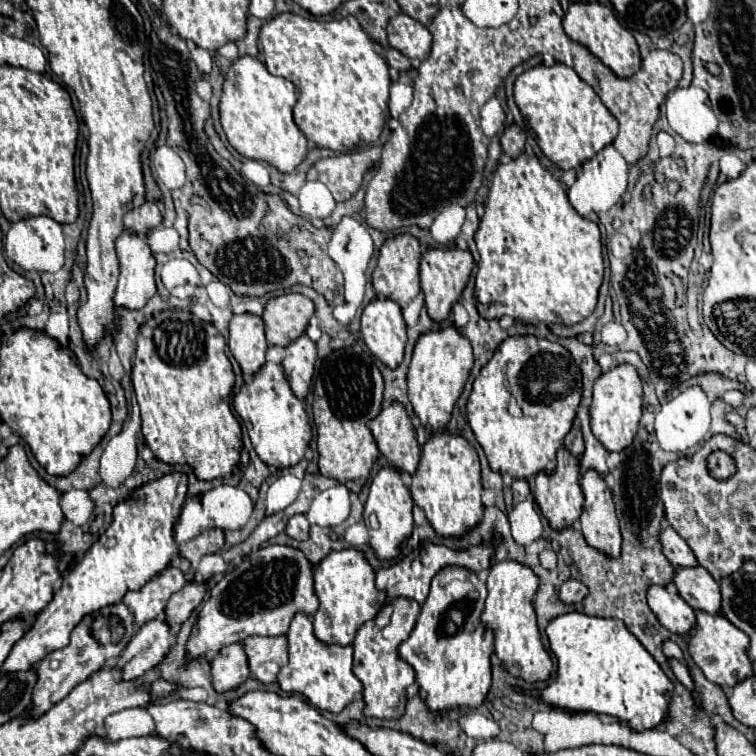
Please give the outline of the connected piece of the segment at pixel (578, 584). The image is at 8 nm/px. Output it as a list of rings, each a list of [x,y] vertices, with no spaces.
[[[570,577],[570,579],[562,585],[562,589],[560,589],[560,599],[562,599],[564,603],[578,603],[578,601],[582,601],[586,595],[588,595],[588,587],[586,587],[580,579],[574,579],[574,577]]]

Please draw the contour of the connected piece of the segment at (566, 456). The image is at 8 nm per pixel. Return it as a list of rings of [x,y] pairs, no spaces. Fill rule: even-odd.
[[[560,447],[556,471],[552,471],[552,475],[544,475],[544,471],[540,471],[540,475],[534,477],[532,493],[534,493],[534,499],[536,499],[542,515],[550,521],[550,527],[564,529],[564,527],[572,525],[580,517],[582,503],[584,503],[584,493],[580,491],[580,463],[578,463],[578,459],[566,447]]]

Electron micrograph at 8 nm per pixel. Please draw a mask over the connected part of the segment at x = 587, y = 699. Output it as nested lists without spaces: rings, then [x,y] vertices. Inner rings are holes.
[[[564,613],[548,623],[548,641],[558,663],[556,677],[544,689],[514,687],[518,693],[540,697],[544,703],[568,711],[612,715],[634,731],[654,729],[668,719],[674,685],[620,619]]]

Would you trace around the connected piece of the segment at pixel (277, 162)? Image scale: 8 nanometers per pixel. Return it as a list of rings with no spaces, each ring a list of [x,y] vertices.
[[[238,57],[224,77],[224,91],[220,99],[220,121],[228,143],[244,157],[266,161],[282,173],[294,171],[308,151],[308,141],[292,119],[296,99],[298,89],[288,79],[270,75],[264,63],[256,57]]]

